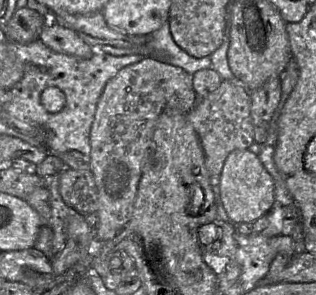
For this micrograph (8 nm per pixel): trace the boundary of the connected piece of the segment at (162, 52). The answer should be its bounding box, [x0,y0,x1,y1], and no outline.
[96,21,212,75]

